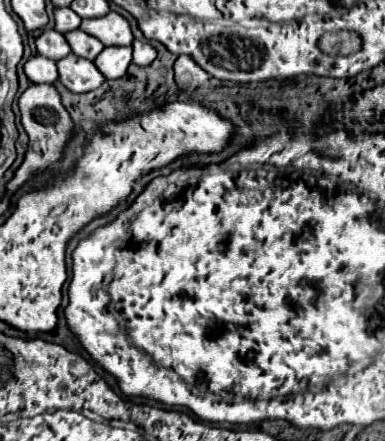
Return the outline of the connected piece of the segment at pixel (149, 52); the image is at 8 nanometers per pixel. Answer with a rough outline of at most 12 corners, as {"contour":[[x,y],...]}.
{"contour":[[133,41],[133,63],[151,65],[157,57],[149,43]]}

